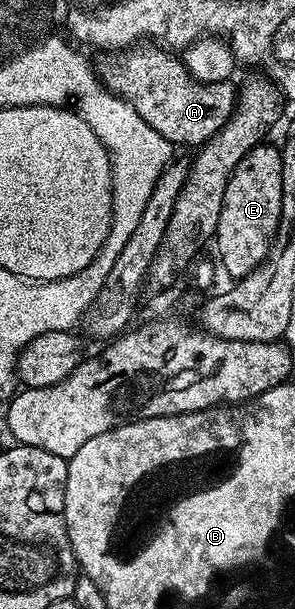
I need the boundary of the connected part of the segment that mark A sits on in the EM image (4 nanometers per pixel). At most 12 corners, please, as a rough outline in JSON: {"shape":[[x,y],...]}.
{"shape":[[156,45],[106,51],[95,70],[171,145],[196,149],[238,88],[198,83]]}

